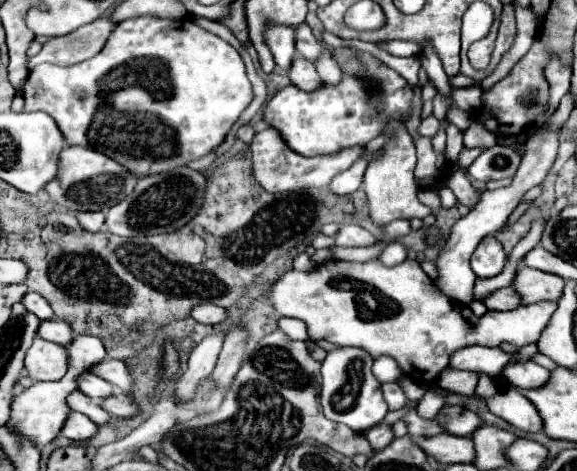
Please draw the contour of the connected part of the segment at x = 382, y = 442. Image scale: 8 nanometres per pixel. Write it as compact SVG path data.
M379 424L379 426L371 428L371 430L367 430L365 438L371 444L371 448L377 452L377 450L383 450L393 440L393 432L391 432L389 424Z

